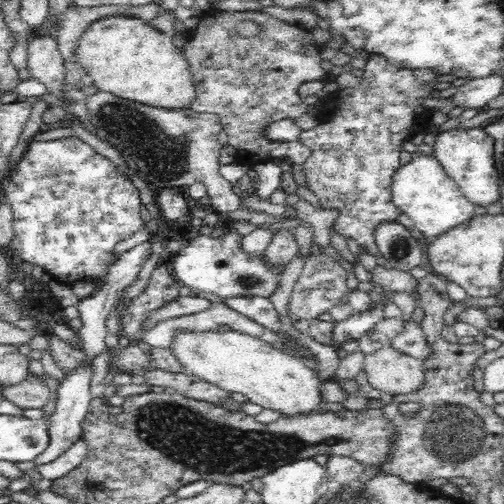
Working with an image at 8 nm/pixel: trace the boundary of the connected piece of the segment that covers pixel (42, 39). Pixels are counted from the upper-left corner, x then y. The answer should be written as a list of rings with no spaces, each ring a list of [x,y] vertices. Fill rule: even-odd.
[[[33,34],[28,40],[27,66],[31,78],[46,87],[48,93],[61,95],[65,79],[65,62],[60,56],[57,42],[50,34]]]

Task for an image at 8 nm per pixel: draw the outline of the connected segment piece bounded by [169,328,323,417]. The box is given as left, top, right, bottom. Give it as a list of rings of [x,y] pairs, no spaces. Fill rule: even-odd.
[[[178,328],[169,348],[188,374],[222,388],[228,393],[240,393],[247,401],[264,409],[277,410],[281,416],[306,412],[322,412],[320,407],[320,378],[304,360],[276,349],[276,347],[236,331],[194,332]]]

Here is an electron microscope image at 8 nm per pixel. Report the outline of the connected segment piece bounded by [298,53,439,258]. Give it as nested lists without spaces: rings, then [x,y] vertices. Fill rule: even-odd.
[[[371,53],[367,58],[364,67],[364,74],[361,77],[360,84],[354,86],[354,88],[344,88],[340,90],[336,97],[334,108],[330,110],[330,114],[322,124],[318,122],[317,126],[314,126],[311,130],[302,131],[299,136],[299,142],[306,145],[312,154],[308,156],[306,162],[304,162],[304,172],[306,173],[306,181],[308,190],[312,191],[316,197],[318,197],[320,206],[323,209],[330,210],[336,209],[338,216],[334,220],[334,228],[342,234],[344,238],[354,238],[358,245],[368,248],[368,254],[374,254],[374,258],[380,255],[378,247],[376,247],[376,237],[374,237],[374,230],[376,226],[383,222],[396,222],[398,216],[402,213],[401,210],[393,203],[391,197],[391,185],[393,182],[394,174],[402,167],[400,164],[400,154],[402,154],[402,145],[420,132],[425,132],[429,118],[429,110],[422,107],[424,100],[434,98],[432,92],[438,92],[439,90],[434,88],[434,84],[438,84],[438,74],[434,71],[430,71],[426,68],[409,69],[394,66],[388,62],[388,59],[384,58],[381,54]]]

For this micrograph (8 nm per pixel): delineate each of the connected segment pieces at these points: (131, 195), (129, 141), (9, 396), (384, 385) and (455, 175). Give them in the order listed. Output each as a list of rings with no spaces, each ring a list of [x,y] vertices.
[[[73,135],[70,138],[52,140],[51,142],[31,140],[23,157],[18,160],[16,166],[13,166],[11,171],[6,175],[4,187],[4,202],[11,206],[11,212],[13,213],[13,255],[17,260],[26,265],[27,268],[37,265],[41,266],[45,269],[46,277],[57,278],[59,282],[66,285],[72,286],[75,282],[84,282],[85,280],[93,280],[99,284],[106,280],[108,270],[110,270],[117,260],[117,258],[113,256],[116,244],[129,239],[144,223],[140,217],[141,203],[139,191],[134,187],[134,184],[123,173],[118,171],[118,168],[108,160],[108,157],[96,153],[88,144],[85,144],[80,138],[76,138],[76,136]]]
[[[98,91],[93,95],[87,96],[86,104],[86,112],[88,112],[88,117],[90,117],[90,126],[94,127],[94,134],[96,137],[102,141],[106,141],[106,143],[110,143],[110,147],[115,147],[118,152],[120,152],[122,158],[127,163],[127,166],[142,180],[144,181],[151,190],[158,192],[162,188],[174,188],[180,186],[191,186],[195,182],[202,183],[207,191],[208,196],[211,200],[211,204],[215,206],[215,210],[219,215],[226,214],[228,212],[232,212],[232,210],[236,210],[237,208],[241,208],[240,204],[242,200],[233,192],[233,186],[230,185],[230,182],[226,181],[219,172],[221,168],[219,159],[220,152],[223,148],[222,145],[219,144],[219,134],[223,130],[220,118],[216,114],[208,114],[204,112],[195,112],[192,111],[191,108],[184,108],[184,110],[175,110],[169,111],[164,108],[153,108],[148,104],[141,104],[140,102],[125,100],[120,96],[113,95],[111,92]]]
[[[30,374],[26,379],[16,384],[16,386],[4,387],[2,395],[5,400],[12,402],[17,407],[41,408],[51,397],[52,390],[43,379]]]
[[[390,343],[365,356],[363,370],[371,387],[390,395],[407,395],[424,386],[424,361],[396,351]]]
[[[470,128],[470,130],[450,130],[441,132],[436,138],[434,156],[439,164],[471,203],[476,206],[488,206],[500,201],[499,175],[495,167],[495,143],[488,135],[487,128]]]

